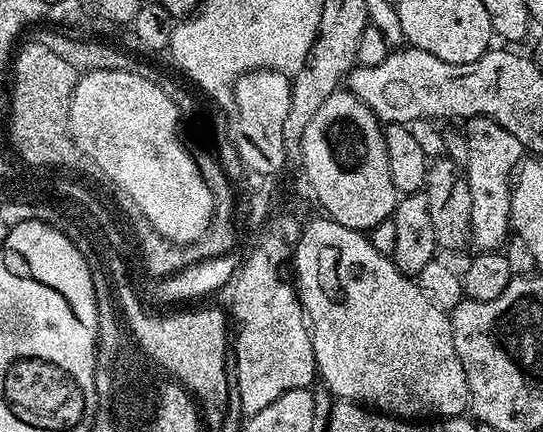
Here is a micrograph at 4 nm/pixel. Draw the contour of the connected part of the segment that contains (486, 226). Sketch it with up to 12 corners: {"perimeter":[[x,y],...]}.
{"perimeter":[[491,117],[465,122],[470,239],[498,251],[512,233],[520,139]]}

